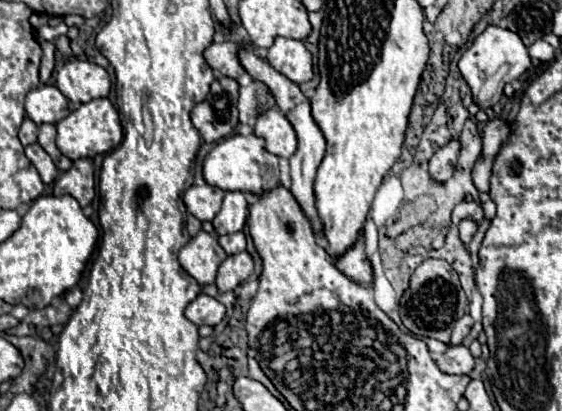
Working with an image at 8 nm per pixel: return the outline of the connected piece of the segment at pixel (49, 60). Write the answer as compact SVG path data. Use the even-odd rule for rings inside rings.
M44 41L40 45L44 55L41 58L39 78L42 83L48 83L48 79L54 71L54 45L50 41Z

